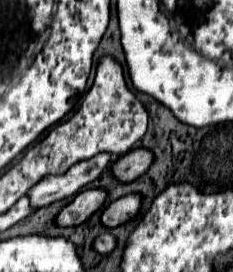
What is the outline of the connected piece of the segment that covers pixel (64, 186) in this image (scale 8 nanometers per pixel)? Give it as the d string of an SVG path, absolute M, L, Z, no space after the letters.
M99 153L89 161L75 163L75 167L71 167L71 171L63 175L47 175L35 185L35 189L31 189L31 193L27 193L27 197L31 199L31 203L35 203L35 209L41 209L51 205L53 201L77 195L87 183L95 181L105 171L109 161L111 155Z

